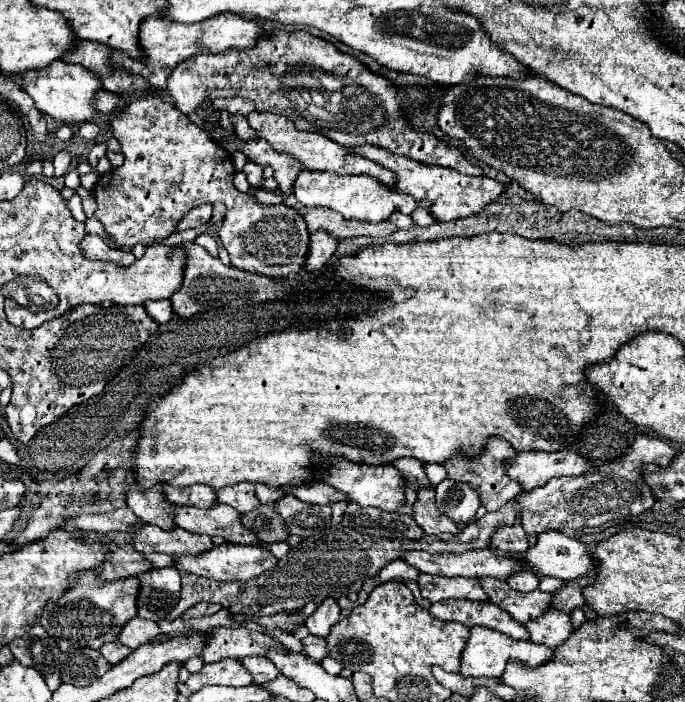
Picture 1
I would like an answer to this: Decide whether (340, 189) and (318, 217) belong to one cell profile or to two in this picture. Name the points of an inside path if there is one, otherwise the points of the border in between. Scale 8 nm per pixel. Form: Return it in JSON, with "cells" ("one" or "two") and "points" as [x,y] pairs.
{"cells":"two","points":[[304,208],[329,208],[335,210],[337,213],[342,214],[344,218],[354,219],[360,222],[369,222],[372,224],[388,221]]}

